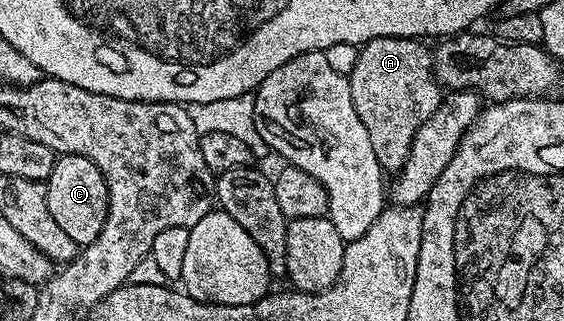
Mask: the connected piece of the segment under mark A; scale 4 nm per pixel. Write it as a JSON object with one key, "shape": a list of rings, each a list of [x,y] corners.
{"shape":[[[376,37],[359,46],[356,66],[348,76],[357,116],[368,129],[373,152],[386,173],[397,173],[408,161],[420,125],[436,113],[444,98],[434,77],[434,51],[426,47],[421,39]]]}

